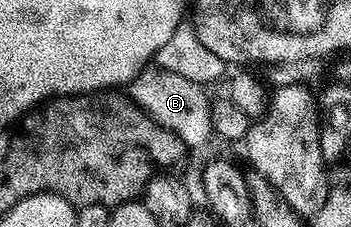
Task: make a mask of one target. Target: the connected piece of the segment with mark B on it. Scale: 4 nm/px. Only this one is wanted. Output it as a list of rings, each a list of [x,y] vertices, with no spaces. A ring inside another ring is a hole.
[[[152,64],[143,69],[130,83],[128,92],[142,110],[150,114],[162,127],[180,136],[188,148],[200,146],[213,135],[211,128],[211,99],[199,83],[179,76],[176,72]]]

